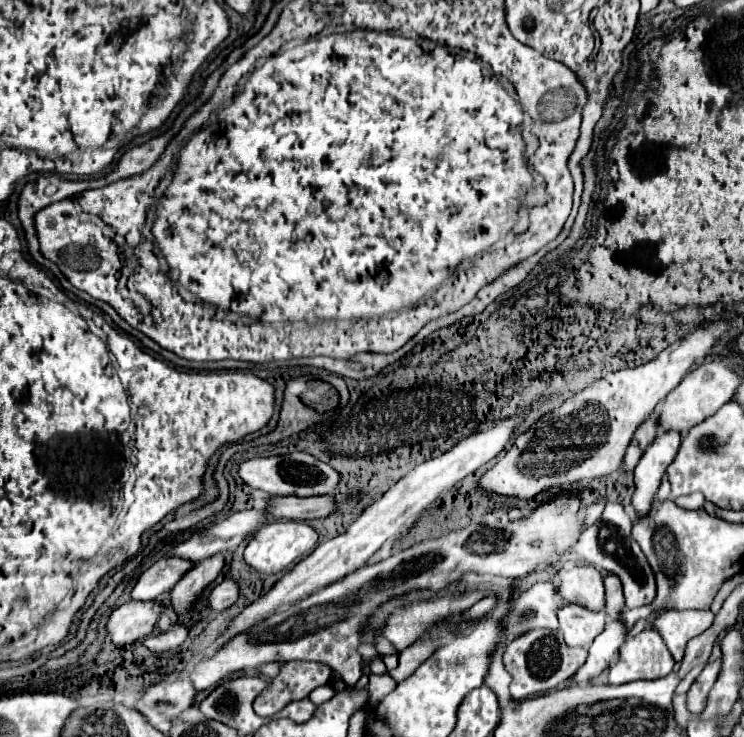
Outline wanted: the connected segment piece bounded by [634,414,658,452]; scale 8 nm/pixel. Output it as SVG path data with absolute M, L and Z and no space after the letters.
M652 414L638 430L636 430L636 434L634 434L634 440L636 440L636 444L640 446L640 450L644 452L648 446L650 446L650 442L654 442L654 438L658 436L658 432L656 432L656 420L658 420L658 416L656 414Z

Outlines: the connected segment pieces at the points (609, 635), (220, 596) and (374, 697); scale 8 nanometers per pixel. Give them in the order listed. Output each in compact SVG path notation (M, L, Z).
M622 618L608 620L602 634L594 640L590 646L590 654L586 664L572 676L572 684L588 684L588 680L594 680L604 670L610 668L610 664L618 658L620 646L626 642L628 628L624 626Z
M226 578L224 582L220 582L212 594L210 594L210 608L214 612L222 612L226 608L230 608L240 596L240 586L232 580L232 578Z
M370 674L368 692L370 692L370 706L376 706L376 702L382 702L386 694L390 694L396 688L396 682L388 674Z

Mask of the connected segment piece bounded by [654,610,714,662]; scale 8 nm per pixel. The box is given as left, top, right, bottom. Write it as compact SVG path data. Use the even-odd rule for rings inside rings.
M666 610L658 614L654 626L660 630L672 658L676 662L682 662L686 642L710 628L712 620L714 614L710 610Z

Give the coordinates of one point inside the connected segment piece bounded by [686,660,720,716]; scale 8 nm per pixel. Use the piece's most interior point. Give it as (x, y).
(696, 698)

